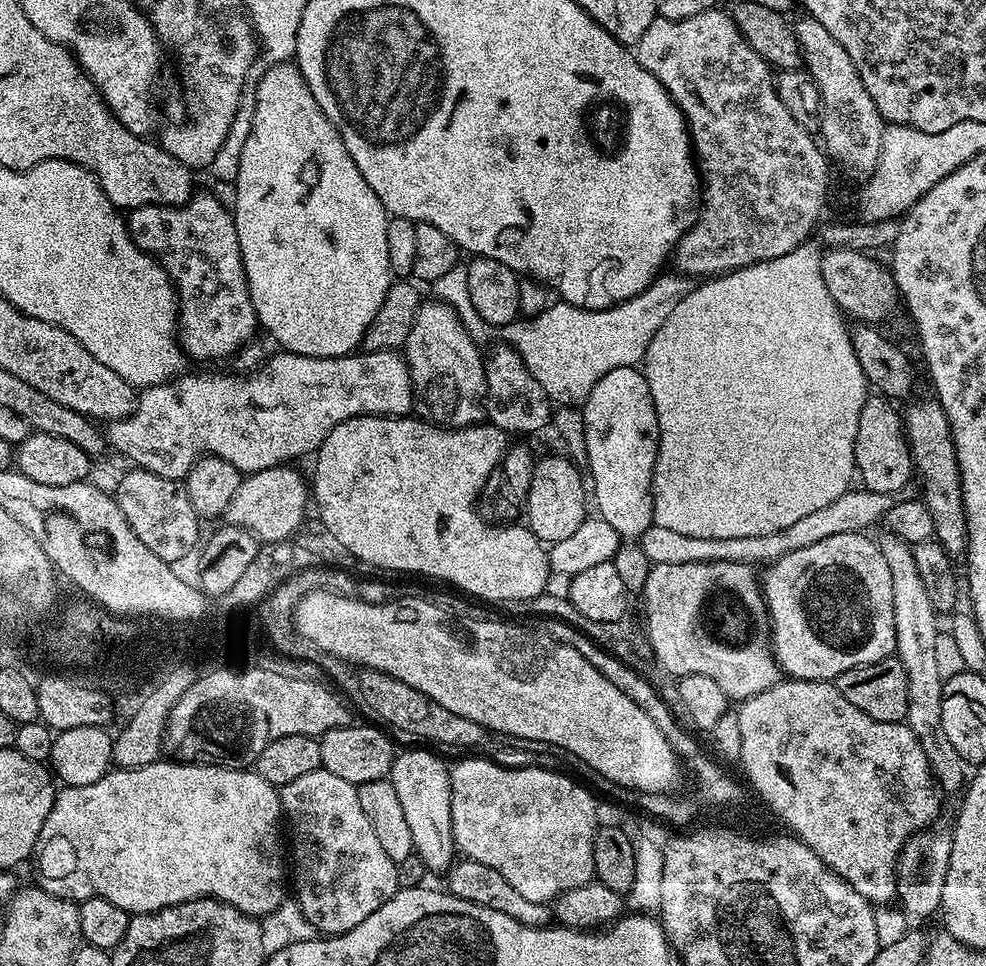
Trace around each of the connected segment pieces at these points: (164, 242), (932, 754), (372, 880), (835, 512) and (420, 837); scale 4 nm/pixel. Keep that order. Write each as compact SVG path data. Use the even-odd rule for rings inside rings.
M204 190L197 191L179 208L163 208L161 204L138 206L127 213L126 223L132 241L159 260L172 279L178 301L178 339L185 357L235 357L258 332L254 302L250 302L244 277L235 215L211 191Z
M891 534L879 537L878 543L882 558L886 558L886 566L890 570L892 625L896 635L894 654L902 662L902 670L906 670L906 723L910 730L914 730L928 764L932 767L932 775L937 785L941 789L963 789L966 784L966 761L960 757L958 750L954 750L954 746L950 746L950 738L946 738L946 730L942 730L942 690L945 677L938 674L938 666L934 662L934 645L942 631L941 625L936 625L936 607L926 594L926 586L922 586L922 578L918 575L918 566L914 563L910 545Z
M319 768L310 774L301 774L294 782L279 785L280 811L286 821L286 832L292 835L290 844L290 880L296 883L294 899L300 905L302 914L317 933L341 936L354 930L358 922L366 922L374 910L383 906L399 889L397 865L382 850L370 818L362 811L358 802L357 785L330 774L330 770Z
M851 488L829 505L806 514L791 526L786 526L785 530L774 532L766 530L753 537L712 539L687 537L686 534L679 534L666 527L652 525L643 532L638 543L652 564L685 565L688 562L730 561L760 566L772 563L778 557L793 553L794 550L814 546L815 543L822 542L833 534L865 531L874 522L887 517L895 505L896 501L892 495L875 493L865 488Z
M404 752L392 761L390 779L394 791L402 802L402 810L406 813L406 822L410 825L410 834L414 838L414 852L420 857L429 873L447 873L457 855L456 840L452 837L452 777L449 765L443 764L432 752Z

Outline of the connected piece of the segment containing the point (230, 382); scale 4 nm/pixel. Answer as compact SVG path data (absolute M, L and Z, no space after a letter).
M283 350L277 351L277 356L272 356L268 361L261 363L255 370L249 371L248 376L188 376L181 374L166 384L155 384L153 388L145 388L139 393L136 401L136 409L130 413L125 420L113 420L107 425L106 440L116 452L121 452L131 463L138 468L144 468L148 472L158 474L162 478L183 481L188 475L197 460L202 456L217 456L230 466L234 466L241 474L251 474L261 472L267 468L278 468L287 465L289 462L296 462L299 456L311 457L322 446L324 439L342 422L346 422L355 416L406 416L413 411L412 403L412 383L408 373L408 361L404 359L399 351L391 352L365 352L357 351L351 356L335 356L334 358L314 358L313 356L303 356Z

